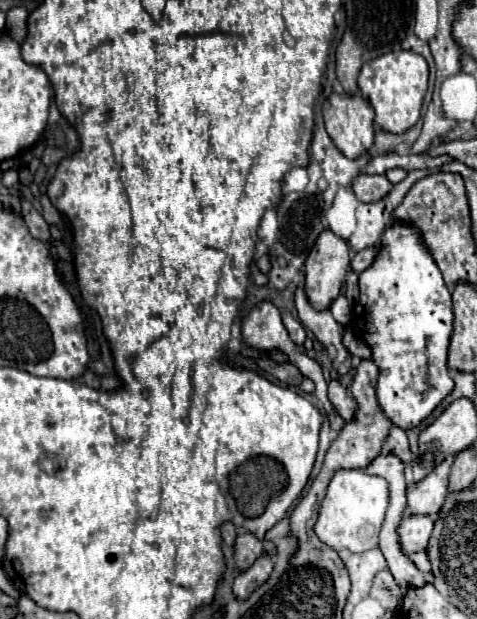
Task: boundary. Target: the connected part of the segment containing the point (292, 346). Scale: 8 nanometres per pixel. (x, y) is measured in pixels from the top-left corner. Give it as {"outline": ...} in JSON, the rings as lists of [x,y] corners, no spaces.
{"outline":[[[269,300],[257,302],[257,304],[249,310],[249,314],[245,316],[245,320],[243,320],[243,344],[251,346],[251,348],[259,348],[259,350],[279,348],[281,352],[288,356],[289,361],[297,366],[303,376],[307,376],[307,378],[311,378],[311,380],[315,382],[315,396],[319,398],[321,406],[323,406],[327,412],[333,410],[331,402],[327,400],[327,382],[325,382],[325,378],[323,378],[323,372],[321,372],[319,364],[317,364],[315,359],[310,358],[305,353],[303,347],[297,346],[297,344],[289,338],[285,326],[283,326],[283,322],[281,322],[281,314],[279,314],[279,310],[277,310]]]}

